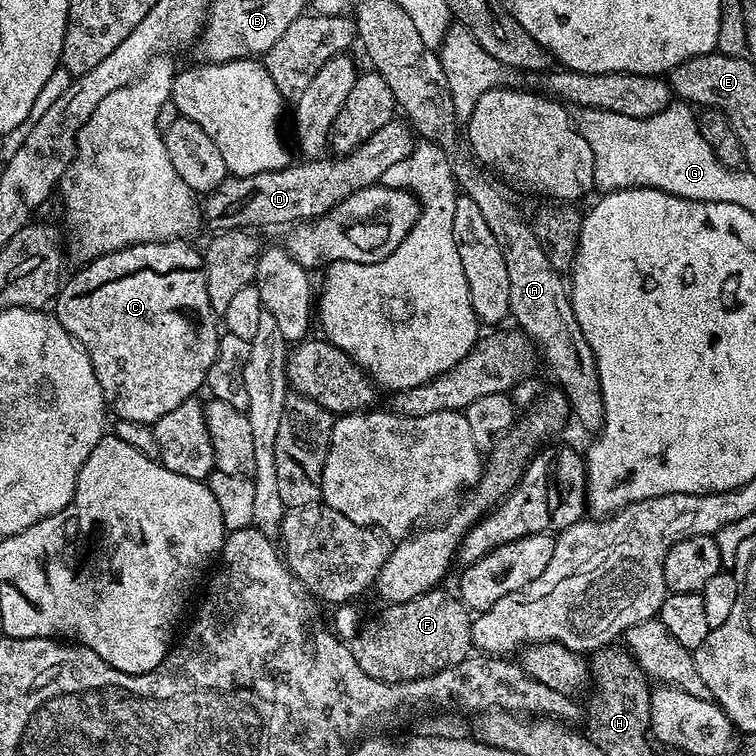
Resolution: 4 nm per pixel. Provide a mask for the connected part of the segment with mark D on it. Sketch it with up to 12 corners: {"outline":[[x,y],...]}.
{"outline":[[402,118],[337,160],[229,175],[212,230],[317,220],[411,154]]}

